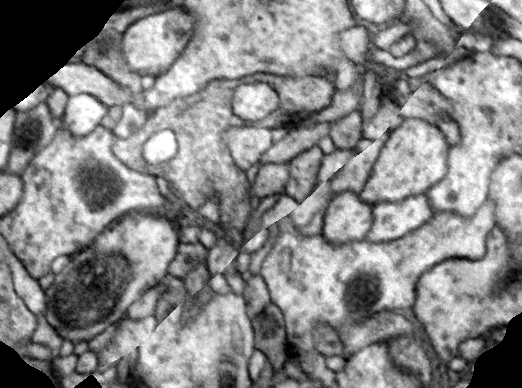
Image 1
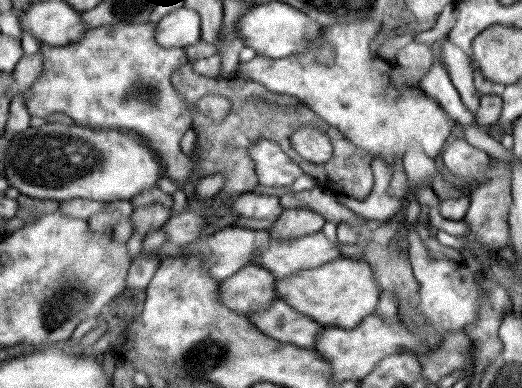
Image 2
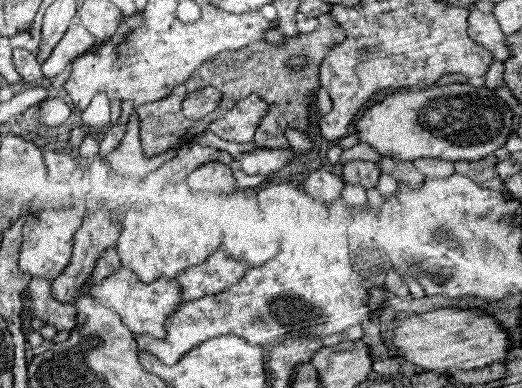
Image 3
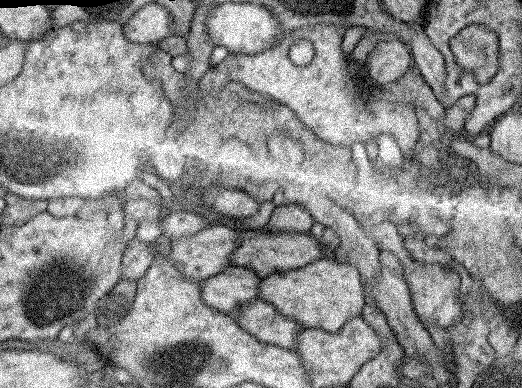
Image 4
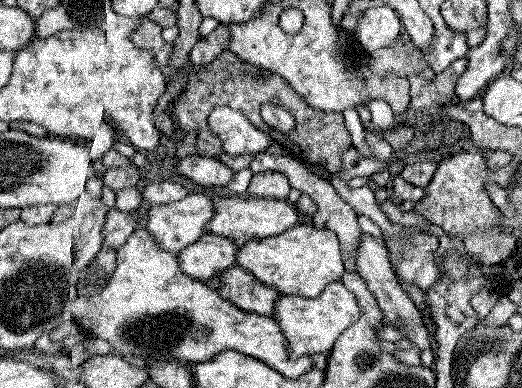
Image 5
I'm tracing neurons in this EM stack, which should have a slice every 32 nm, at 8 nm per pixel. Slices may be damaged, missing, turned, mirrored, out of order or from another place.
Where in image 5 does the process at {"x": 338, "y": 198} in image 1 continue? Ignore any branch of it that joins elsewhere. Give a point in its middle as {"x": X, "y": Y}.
{"x": 201, "y": 260}

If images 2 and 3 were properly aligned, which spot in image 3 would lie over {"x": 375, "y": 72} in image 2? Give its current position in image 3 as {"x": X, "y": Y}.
{"x": 139, "y": 28}

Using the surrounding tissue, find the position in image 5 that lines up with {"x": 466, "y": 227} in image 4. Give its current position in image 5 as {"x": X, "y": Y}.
{"x": 444, "y": 192}

